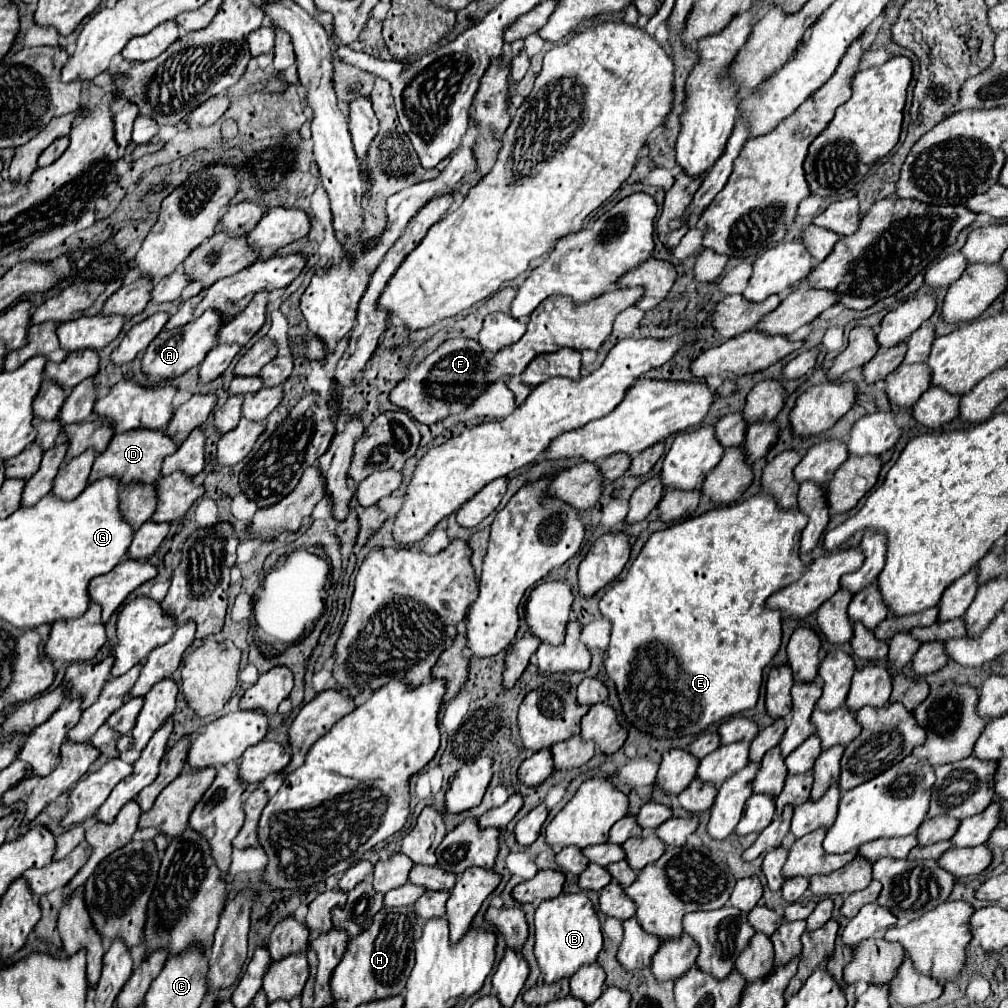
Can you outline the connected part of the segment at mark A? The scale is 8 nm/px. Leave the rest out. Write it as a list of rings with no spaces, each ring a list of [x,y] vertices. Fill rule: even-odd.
[[[208,309],[204,311],[200,317],[196,317],[194,321],[186,323],[184,327],[174,327],[174,329],[164,329],[162,333],[158,333],[158,337],[148,345],[144,359],[142,359],[142,371],[146,373],[146,379],[150,383],[160,383],[160,381],[168,381],[174,377],[180,377],[186,369],[200,365],[202,357],[206,357],[206,353],[216,347],[216,335],[218,329],[224,325],[224,317],[222,313]]]

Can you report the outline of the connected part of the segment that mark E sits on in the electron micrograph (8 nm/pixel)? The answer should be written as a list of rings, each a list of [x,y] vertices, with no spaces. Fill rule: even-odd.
[[[760,493],[754,495],[742,503],[728,505],[728,507],[716,507],[708,513],[702,513],[698,517],[686,519],[682,523],[676,523],[668,529],[656,531],[650,535],[646,545],[642,547],[640,555],[628,569],[626,577],[618,581],[614,587],[610,587],[602,601],[600,611],[612,621],[612,637],[608,647],[608,659],[606,659],[606,673],[616,683],[622,711],[630,723],[634,723],[638,729],[646,733],[654,733],[654,737],[682,737],[682,735],[696,735],[702,733],[710,723],[720,721],[724,717],[736,715],[740,711],[746,711],[748,707],[754,707],[758,701],[758,691],[762,685],[762,671],[772,661],[772,657],[778,653],[778,647],[782,643],[782,613],[776,609],[768,609],[766,599],[776,593],[778,589],[794,583],[802,573],[806,573],[808,561],[802,561],[800,555],[800,535],[806,527],[808,517],[798,509],[780,509],[776,499]]]

